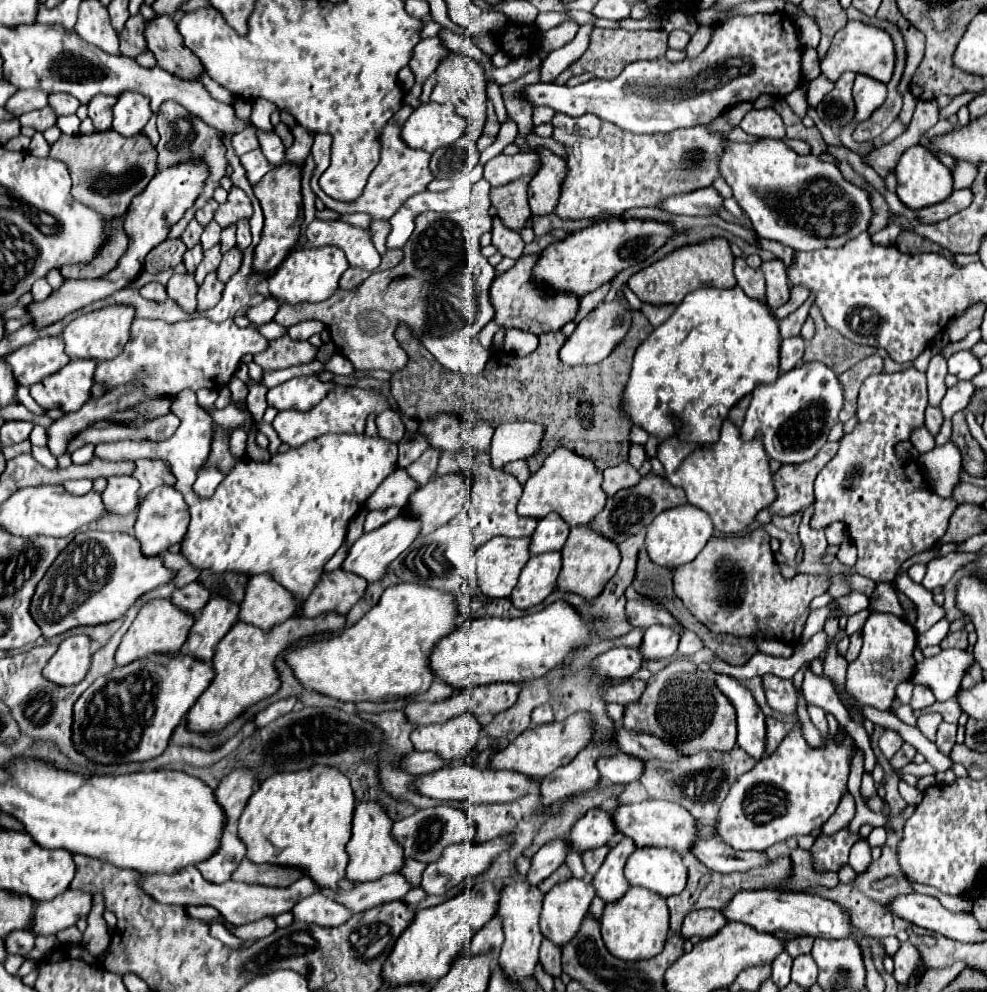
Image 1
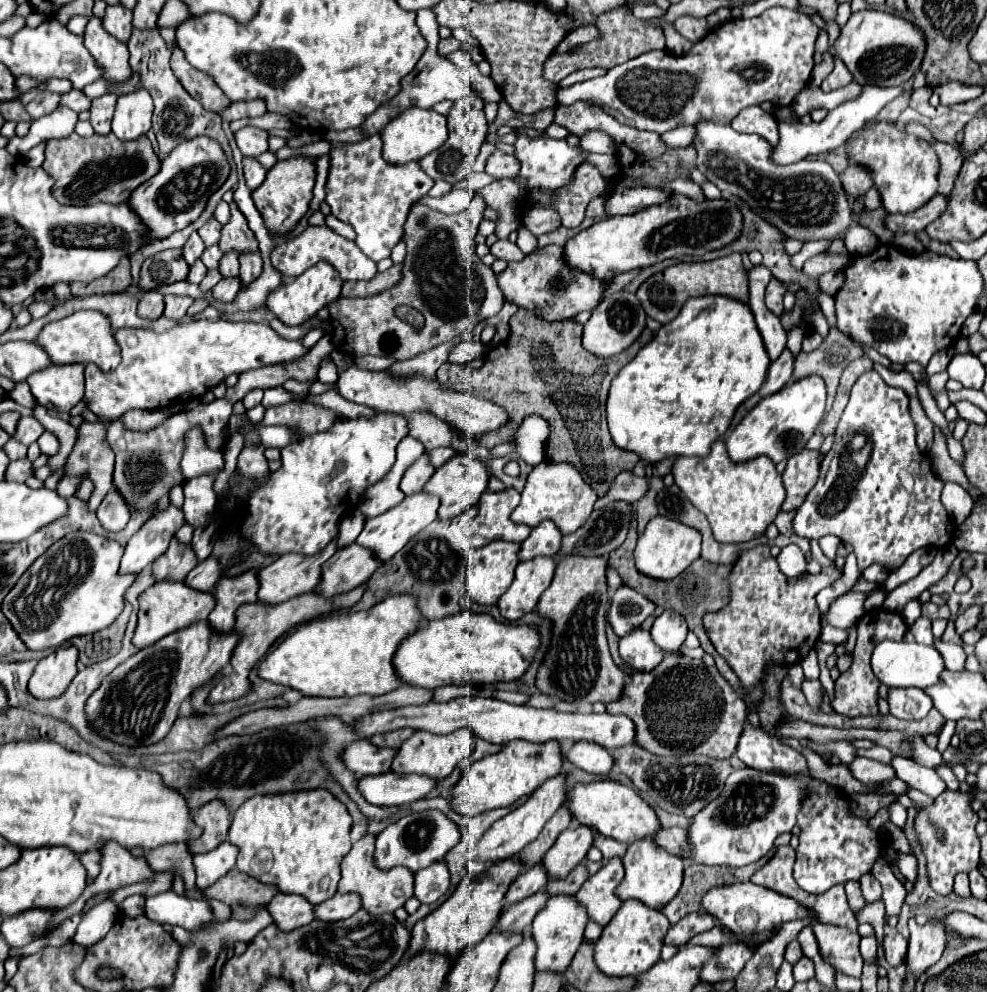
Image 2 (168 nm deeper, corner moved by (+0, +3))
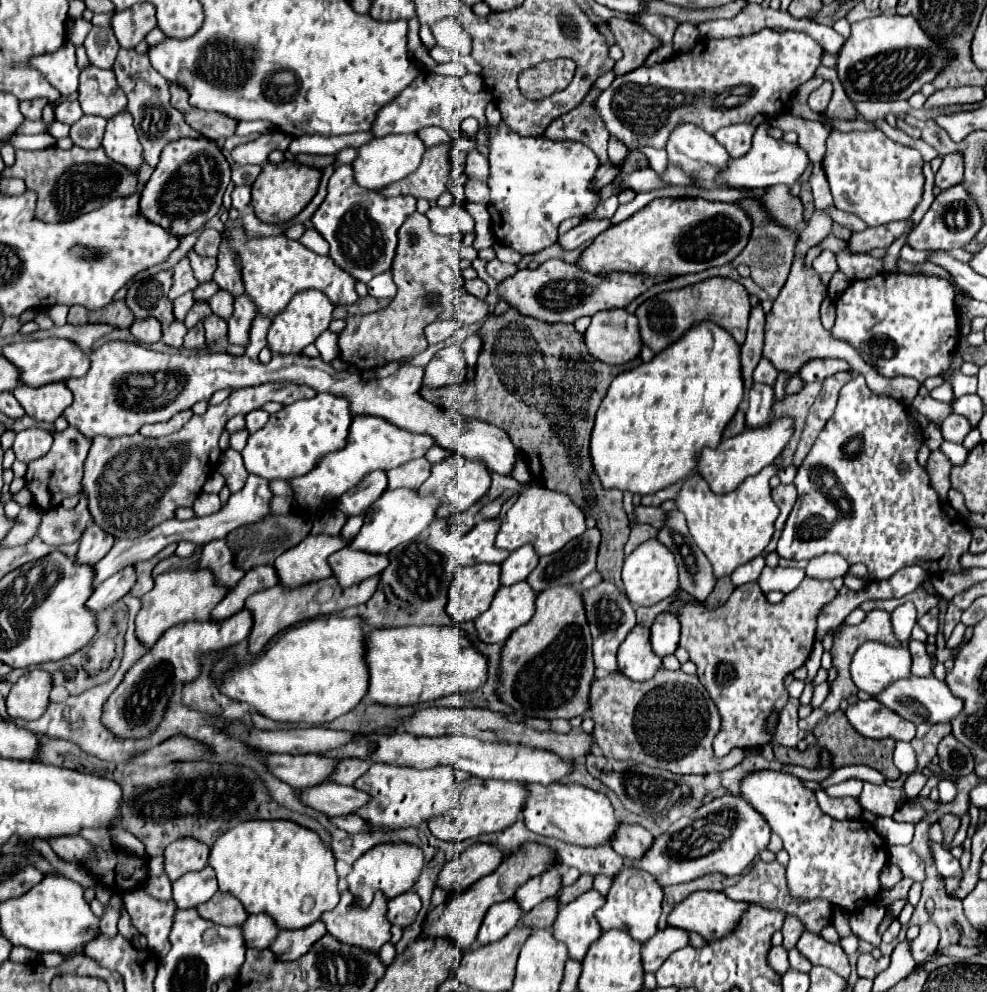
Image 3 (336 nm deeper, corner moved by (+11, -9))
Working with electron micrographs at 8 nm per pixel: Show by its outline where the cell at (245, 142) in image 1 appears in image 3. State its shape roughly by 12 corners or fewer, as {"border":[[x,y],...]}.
{"border":[[282,131],[232,149],[238,165],[262,165],[274,149],[288,149]]}

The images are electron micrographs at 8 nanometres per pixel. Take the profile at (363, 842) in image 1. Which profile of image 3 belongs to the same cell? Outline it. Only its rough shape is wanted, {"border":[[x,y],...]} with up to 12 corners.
{"border":[[344,889],[322,915],[342,943],[378,951],[390,939],[388,899],[360,907]]}

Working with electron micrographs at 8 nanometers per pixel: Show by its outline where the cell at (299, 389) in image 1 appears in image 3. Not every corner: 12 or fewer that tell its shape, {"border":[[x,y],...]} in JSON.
{"border":[[264,409],[246,415],[246,429],[256,433],[266,425],[270,413]]}

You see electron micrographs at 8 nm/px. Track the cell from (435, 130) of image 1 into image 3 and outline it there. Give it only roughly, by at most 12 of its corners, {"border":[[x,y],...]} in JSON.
{"border":[[388,135],[358,149],[354,179],[380,191],[416,171],[418,135]]}

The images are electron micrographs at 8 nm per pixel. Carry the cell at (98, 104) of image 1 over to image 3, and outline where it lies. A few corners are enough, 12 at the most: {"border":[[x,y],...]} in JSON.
{"border":[[84,115],[70,129],[74,145],[98,149],[106,119]]}

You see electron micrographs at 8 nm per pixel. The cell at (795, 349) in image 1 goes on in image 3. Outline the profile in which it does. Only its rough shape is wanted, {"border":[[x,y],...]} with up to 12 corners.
{"border":[[754,383],[748,389],[746,425],[768,421],[774,387]]}

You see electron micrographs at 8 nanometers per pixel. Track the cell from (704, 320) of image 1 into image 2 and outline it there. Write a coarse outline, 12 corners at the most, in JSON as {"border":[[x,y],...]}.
{"border":[[689,299],[611,383],[613,443],[705,457],[769,359],[749,305]]}

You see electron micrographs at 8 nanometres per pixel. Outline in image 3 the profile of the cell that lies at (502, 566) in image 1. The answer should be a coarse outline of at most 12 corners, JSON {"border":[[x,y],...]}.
{"border":[[500,565],[456,569],[446,613],[454,623],[482,615],[500,587]]}

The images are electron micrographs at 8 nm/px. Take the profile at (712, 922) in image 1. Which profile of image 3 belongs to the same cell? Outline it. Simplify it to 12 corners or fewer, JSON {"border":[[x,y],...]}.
{"border":[[658,931],[642,947],[644,971],[656,973],[678,949],[690,945],[688,931]]}

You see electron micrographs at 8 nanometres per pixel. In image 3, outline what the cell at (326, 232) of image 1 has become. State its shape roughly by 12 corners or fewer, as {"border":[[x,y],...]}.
{"border":[[228,231],[246,293],[278,315],[304,289],[334,305],[356,279],[284,235]]}

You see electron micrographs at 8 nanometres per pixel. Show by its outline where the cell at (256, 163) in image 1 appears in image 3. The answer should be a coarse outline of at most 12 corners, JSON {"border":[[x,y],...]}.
{"border":[[250,187],[232,191],[232,207],[244,211],[250,205]]}

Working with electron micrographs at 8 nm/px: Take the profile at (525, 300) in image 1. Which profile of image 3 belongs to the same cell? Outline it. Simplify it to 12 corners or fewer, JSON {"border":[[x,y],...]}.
{"border":[[560,259],[520,269],[498,297],[544,323],[626,307],[654,285]]}

